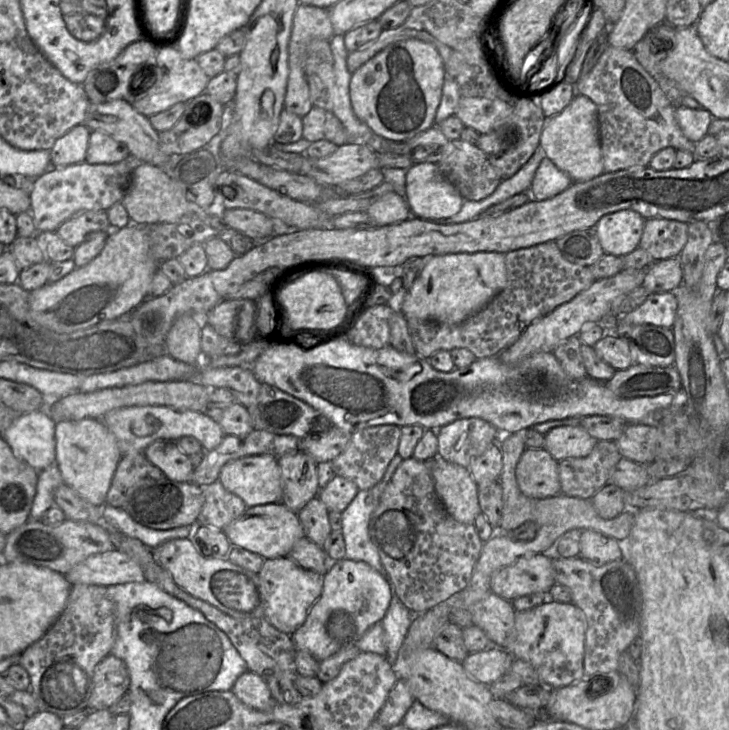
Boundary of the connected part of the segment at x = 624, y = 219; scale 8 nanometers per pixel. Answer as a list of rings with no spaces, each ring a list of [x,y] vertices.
[[[633,210],[603,216],[595,225],[605,254],[623,257],[639,247],[646,219]]]

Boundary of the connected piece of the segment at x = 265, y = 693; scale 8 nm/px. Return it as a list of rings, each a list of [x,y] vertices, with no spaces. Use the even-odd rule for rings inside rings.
[[[249,670],[237,678],[231,691],[243,704],[258,711],[270,711],[276,703],[265,679]]]

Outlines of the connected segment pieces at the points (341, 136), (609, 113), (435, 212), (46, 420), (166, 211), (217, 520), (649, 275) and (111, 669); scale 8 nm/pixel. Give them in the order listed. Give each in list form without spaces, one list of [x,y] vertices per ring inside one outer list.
[[[313,106],[302,117],[302,138],[315,142],[327,140],[342,146],[349,143],[349,135],[341,121],[330,111]]]
[[[608,45],[594,68],[586,76],[580,77],[574,86],[575,94],[589,97],[597,106],[605,173],[649,166],[652,157],[666,147],[695,153],[696,143],[683,134],[675,119],[675,105],[661,90],[658,82],[638,62],[632,50]]]
[[[436,163],[413,164],[406,172],[406,195],[412,216],[438,221],[457,214],[465,201],[457,188],[440,172]]]
[[[38,409],[20,415],[4,432],[3,439],[14,455],[41,472],[55,462],[55,425],[45,409]]]
[[[148,163],[138,164],[131,173],[121,203],[127,210],[131,223],[134,224],[173,223],[188,213],[202,213],[208,210],[187,200],[182,189],[167,170]]]
[[[220,481],[203,486],[204,504],[197,523],[223,531],[248,508],[238,496],[227,491]]]
[[[679,258],[653,262],[647,269],[642,286],[650,294],[674,292],[683,283],[683,269]]]
[[[110,653],[96,666],[93,683],[87,710],[109,709],[128,693],[130,674],[124,661]]]

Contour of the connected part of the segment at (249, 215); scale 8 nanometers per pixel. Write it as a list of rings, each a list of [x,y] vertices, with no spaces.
[[[225,209],[221,218],[229,228],[246,234],[254,242],[261,242],[275,234],[275,221],[263,213],[249,209]]]

